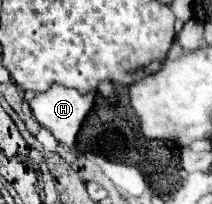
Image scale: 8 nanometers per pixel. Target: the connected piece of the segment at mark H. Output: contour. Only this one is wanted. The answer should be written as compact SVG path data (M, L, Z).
M52 85L52 89L44 93L26 91L24 99L42 127L48 127L60 143L74 147L76 133L86 113L92 109L94 95L96 91L80 93L78 89Z

